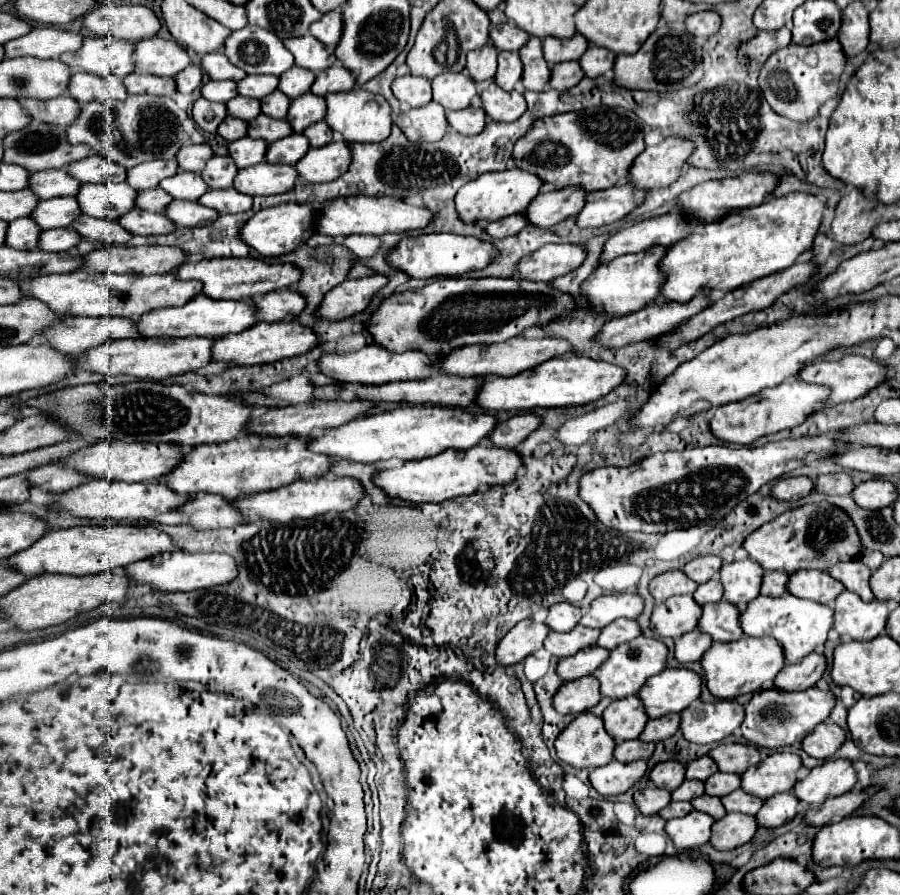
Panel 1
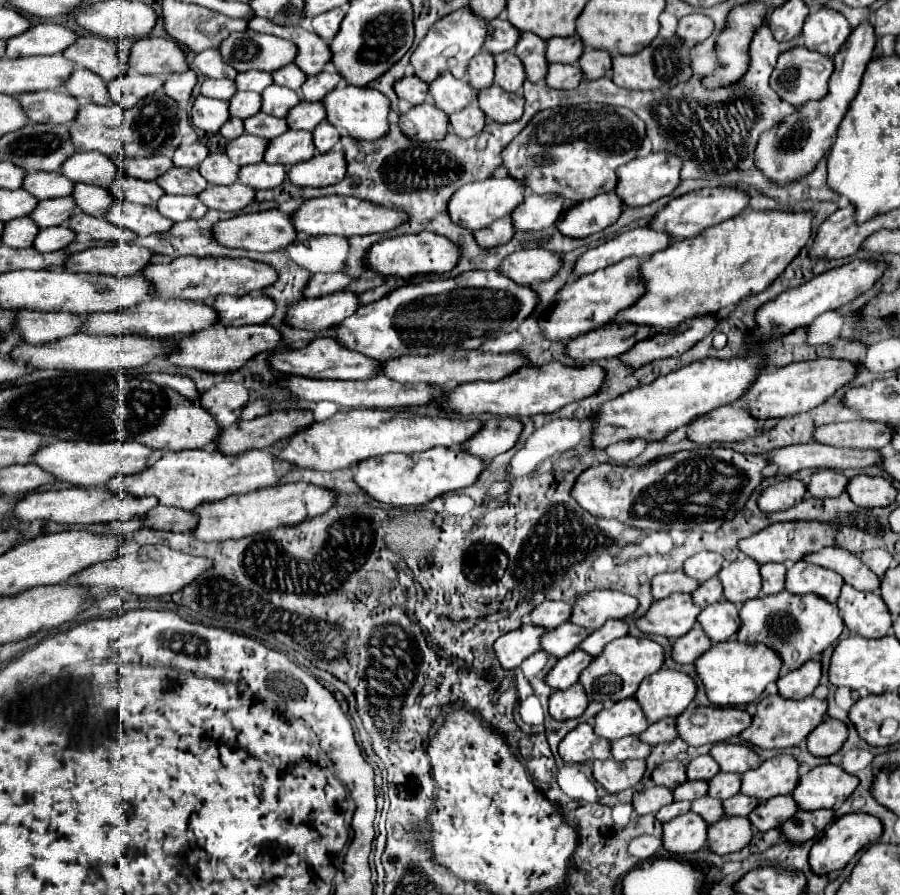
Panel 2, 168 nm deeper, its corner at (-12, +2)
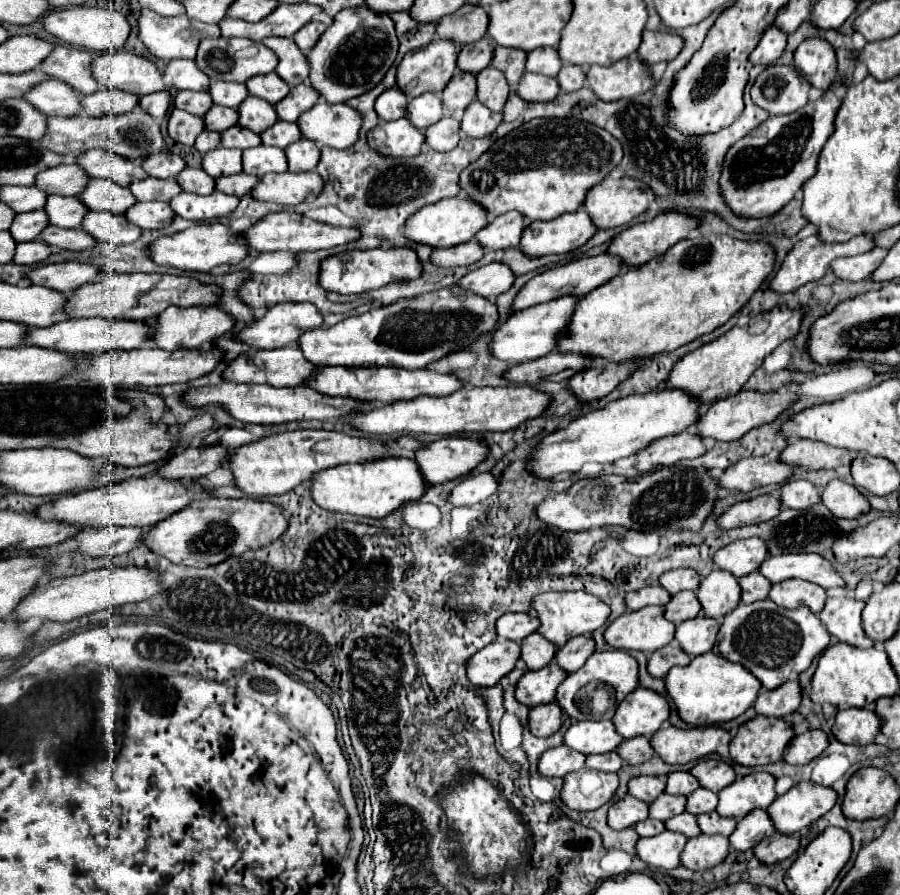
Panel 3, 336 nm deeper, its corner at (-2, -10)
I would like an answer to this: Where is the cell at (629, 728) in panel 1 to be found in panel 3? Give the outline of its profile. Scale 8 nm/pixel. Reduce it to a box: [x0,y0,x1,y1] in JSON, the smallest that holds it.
[564,720,624,754]

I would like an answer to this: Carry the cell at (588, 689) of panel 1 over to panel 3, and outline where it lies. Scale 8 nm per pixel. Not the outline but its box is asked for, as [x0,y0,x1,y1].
[528,702,564,738]

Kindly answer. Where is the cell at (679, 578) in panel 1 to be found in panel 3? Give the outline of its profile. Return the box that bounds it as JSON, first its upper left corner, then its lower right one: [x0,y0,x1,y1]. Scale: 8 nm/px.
[624,586,670,610]

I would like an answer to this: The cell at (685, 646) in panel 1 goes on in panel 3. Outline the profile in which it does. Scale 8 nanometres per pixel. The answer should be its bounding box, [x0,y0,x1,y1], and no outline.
[648,644,692,678]

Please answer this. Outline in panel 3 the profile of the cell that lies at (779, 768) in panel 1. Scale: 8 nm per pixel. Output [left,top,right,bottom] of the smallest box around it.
[716,772,776,820]

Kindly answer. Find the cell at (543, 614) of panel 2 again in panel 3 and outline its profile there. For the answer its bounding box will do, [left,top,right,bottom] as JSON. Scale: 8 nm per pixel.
[496,612,536,642]

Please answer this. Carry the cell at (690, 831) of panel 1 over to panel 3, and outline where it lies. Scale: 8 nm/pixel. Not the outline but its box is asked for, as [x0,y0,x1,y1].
[636,832,686,868]

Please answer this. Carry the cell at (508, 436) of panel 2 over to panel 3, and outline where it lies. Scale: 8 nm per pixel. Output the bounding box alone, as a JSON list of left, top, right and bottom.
[414,436,486,486]

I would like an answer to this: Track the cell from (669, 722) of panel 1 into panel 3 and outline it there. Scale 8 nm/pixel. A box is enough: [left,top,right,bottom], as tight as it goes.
[616,736,654,764]

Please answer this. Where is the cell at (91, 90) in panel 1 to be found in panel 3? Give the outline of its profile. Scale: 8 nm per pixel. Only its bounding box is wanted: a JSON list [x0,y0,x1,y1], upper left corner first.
[22,80,80,116]

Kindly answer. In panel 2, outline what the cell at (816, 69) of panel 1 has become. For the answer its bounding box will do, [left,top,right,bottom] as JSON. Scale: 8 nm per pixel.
[770,46,834,108]

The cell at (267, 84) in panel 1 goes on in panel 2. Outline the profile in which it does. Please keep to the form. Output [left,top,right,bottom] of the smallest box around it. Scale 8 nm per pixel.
[236,72,274,94]

